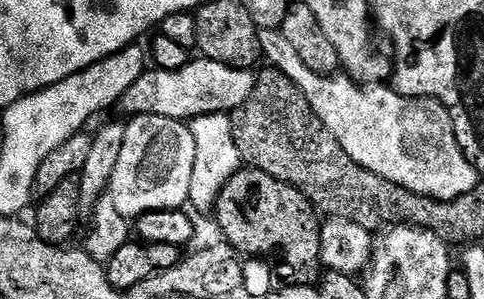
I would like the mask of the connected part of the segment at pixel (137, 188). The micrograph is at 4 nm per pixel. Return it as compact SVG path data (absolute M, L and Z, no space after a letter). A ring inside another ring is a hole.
M149 113L138 117L138 126L127 128L124 147L116 163L112 193L118 196L117 212L127 219L157 209L182 209L189 202L190 179L196 161L196 144L189 124Z

